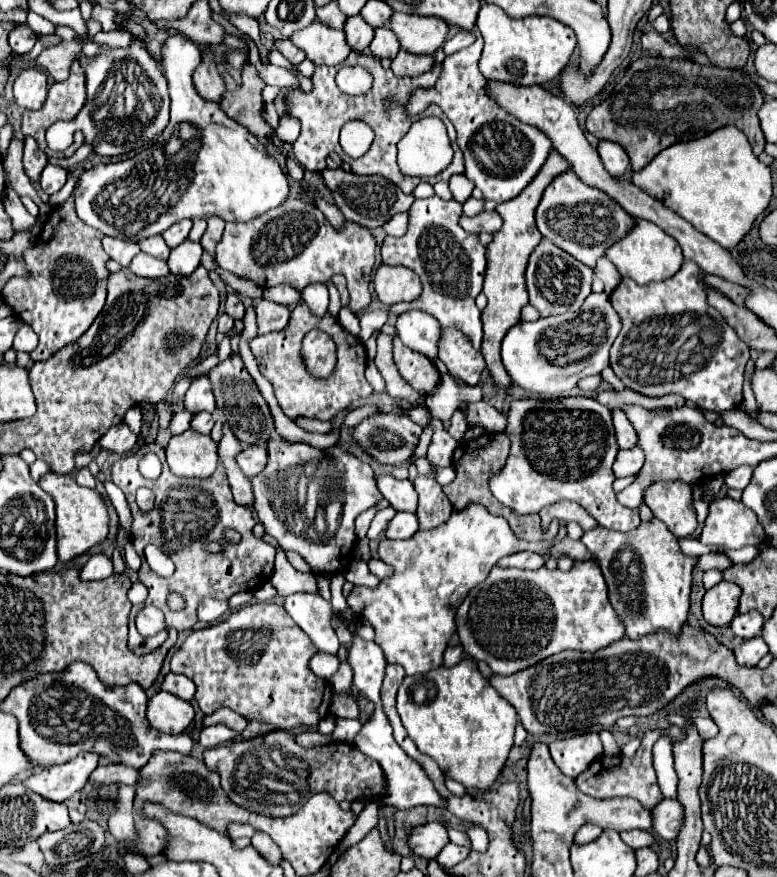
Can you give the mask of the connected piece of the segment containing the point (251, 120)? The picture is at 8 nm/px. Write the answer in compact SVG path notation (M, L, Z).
M251 64L243 68L241 76L243 76L243 84L235 92L225 92L221 100L221 108L229 118L247 126L253 134L271 138L273 130L261 116L261 108L263 108L261 90L265 82L257 76L257 70Z

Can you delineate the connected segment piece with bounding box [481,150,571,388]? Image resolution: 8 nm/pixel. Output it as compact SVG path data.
M551 150L549 158L545 160L543 168L537 172L535 180L531 180L531 184L527 184L527 188L523 188L523 192L519 196L515 196L515 200L503 202L495 208L499 212L499 216L503 218L503 228L499 232L495 232L493 240L487 244L487 272L485 272L485 284L483 284L483 294L487 296L487 306L481 316L481 320L483 320L481 354L487 362L487 368L495 380L495 384L501 388L509 386L511 380L501 364L499 346L501 346L505 332L513 324L519 322L519 312L521 312L523 304L529 302L523 272L527 268L527 260L529 260L531 252L543 238L535 226L535 208L539 206L539 200L541 200L545 188L549 186L549 182L567 170L571 170L571 164L567 164L567 160L563 160L563 156L559 156L559 152Z

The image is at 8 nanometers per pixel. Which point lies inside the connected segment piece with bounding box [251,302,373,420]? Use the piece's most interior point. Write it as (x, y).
(299, 394)

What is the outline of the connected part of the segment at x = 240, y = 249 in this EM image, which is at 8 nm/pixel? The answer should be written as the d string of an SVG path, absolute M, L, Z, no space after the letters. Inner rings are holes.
M289 198L279 208L265 212L255 220L227 222L223 238L217 244L217 262L229 272L253 280L259 288L287 282L297 290L303 290L309 284L323 282L330 296L333 274L342 274L347 280L347 290L351 296L349 308L359 312L371 302L369 278L375 264L375 238L367 228L355 222L347 222L343 230L337 232L323 218L319 208L315 208L315 204L299 198ZM297 230L311 230L311 234L307 238L307 234ZM291 234L293 238L305 236L305 240L293 240L291 244Z

